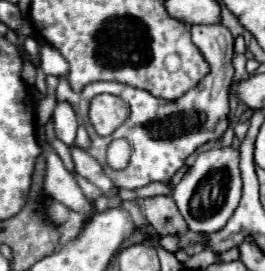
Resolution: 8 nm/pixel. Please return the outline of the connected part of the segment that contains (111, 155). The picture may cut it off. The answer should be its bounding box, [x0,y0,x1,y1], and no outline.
[108,140,132,170]

